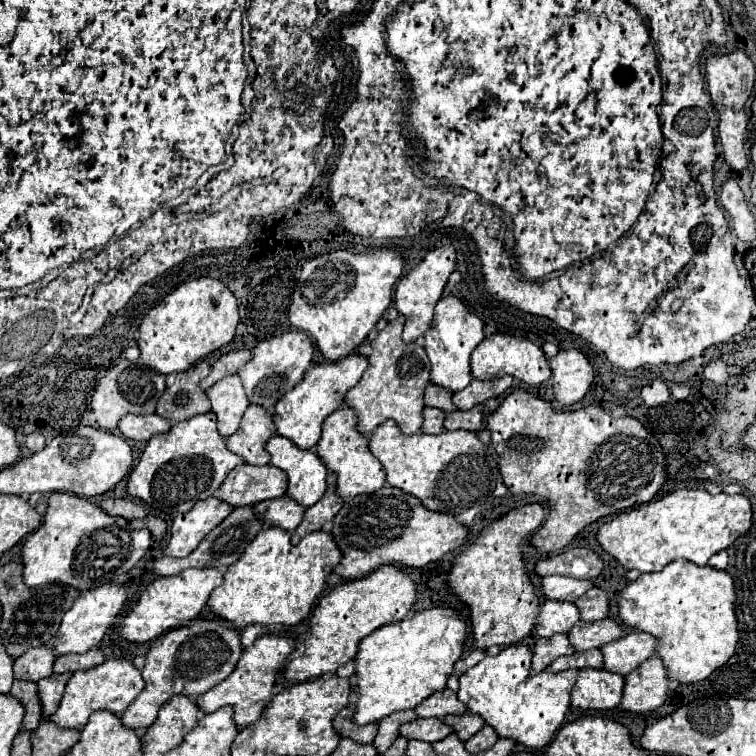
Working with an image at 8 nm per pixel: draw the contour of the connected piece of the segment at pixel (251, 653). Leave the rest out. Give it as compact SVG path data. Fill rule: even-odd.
M260 636L252 646L244 648L232 676L228 676L228 680L222 680L220 684L216 684L216 688L210 688L206 694L196 698L196 706L204 712L216 712L222 706L232 706L234 710L234 724L242 730L248 724L256 722L262 716L262 710L266 708L266 704L272 698L272 688L274 688L274 678L276 674L284 668L286 658L290 656L290 652L294 650L294 644L290 638L284 636Z

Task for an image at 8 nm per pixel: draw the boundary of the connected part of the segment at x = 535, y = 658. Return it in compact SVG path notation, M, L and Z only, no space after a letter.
M556 634L550 638L538 638L536 644L532 646L532 674L542 672L544 668L548 668L548 664L552 660L556 660L558 656L568 656L572 654L572 646L568 642L566 634Z

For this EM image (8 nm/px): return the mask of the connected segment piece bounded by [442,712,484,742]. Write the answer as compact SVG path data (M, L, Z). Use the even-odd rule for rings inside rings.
M460 714L460 716L444 716L442 718L444 724L452 726L454 734L464 742L468 740L470 736L474 736L482 726L484 726L484 720L480 720L480 716L472 716L472 714Z

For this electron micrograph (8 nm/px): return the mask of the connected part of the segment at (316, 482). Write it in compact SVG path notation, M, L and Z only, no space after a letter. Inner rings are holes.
M272 436L266 444L266 452L270 454L270 464L280 468L288 478L288 490L286 490L288 498L296 500L296 504L300 504L304 508L310 508L312 504L316 504L320 500L320 496L324 496L324 492L326 492L326 466L316 456L316 452L300 450L300 448L296 448L296 444L292 444L288 438L282 438L282 436Z

